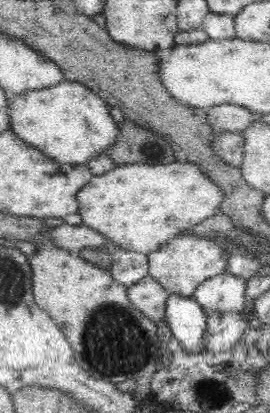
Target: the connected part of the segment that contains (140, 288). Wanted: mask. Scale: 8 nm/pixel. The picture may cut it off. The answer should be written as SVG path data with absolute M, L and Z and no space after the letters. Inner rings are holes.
M149 274L136 284L127 287L128 297L136 308L157 323L165 320L166 304L170 293L162 283Z

